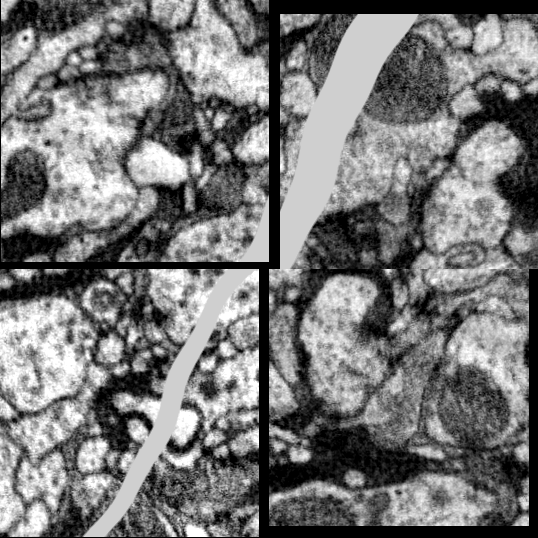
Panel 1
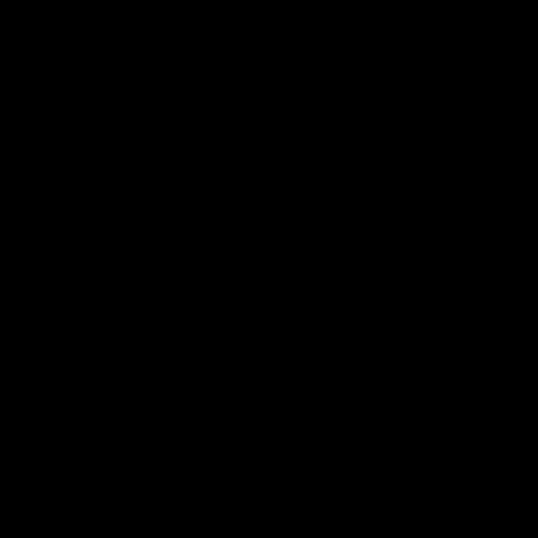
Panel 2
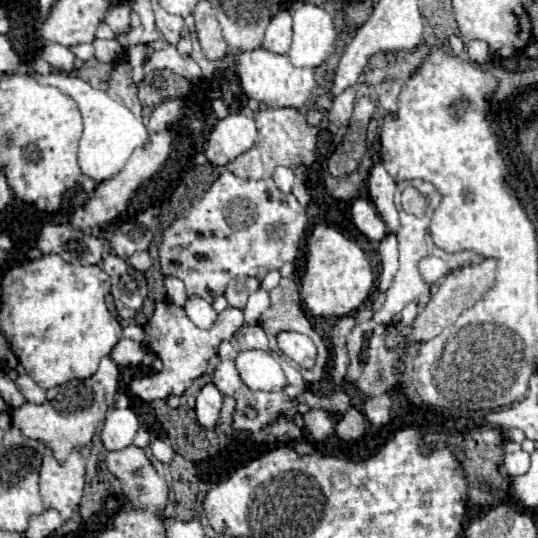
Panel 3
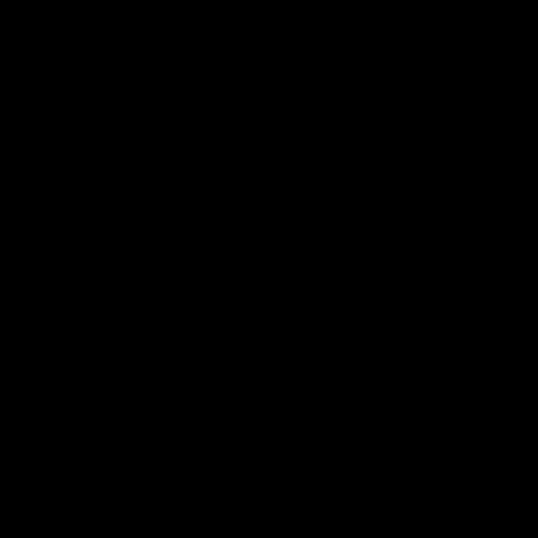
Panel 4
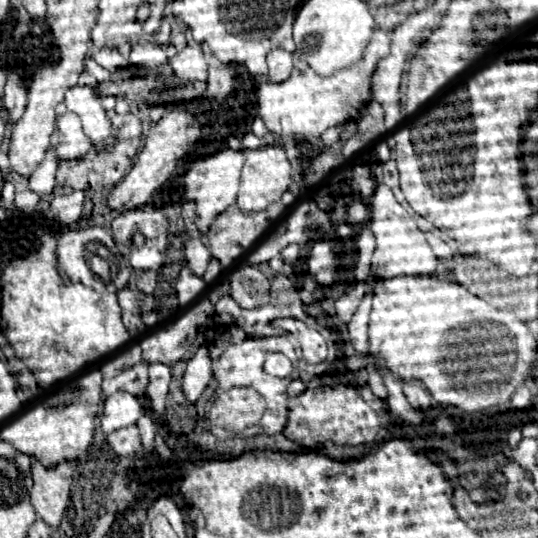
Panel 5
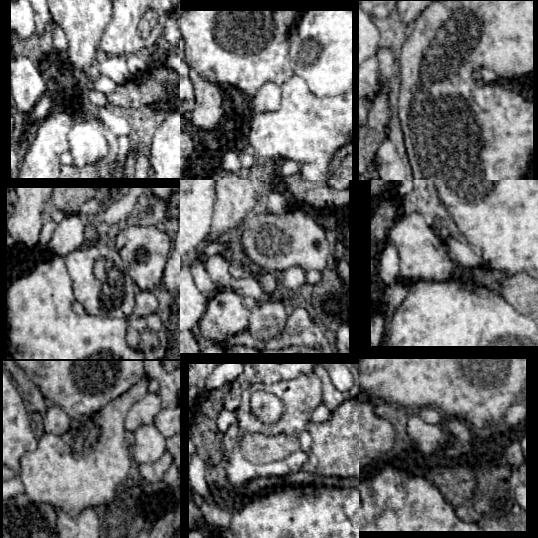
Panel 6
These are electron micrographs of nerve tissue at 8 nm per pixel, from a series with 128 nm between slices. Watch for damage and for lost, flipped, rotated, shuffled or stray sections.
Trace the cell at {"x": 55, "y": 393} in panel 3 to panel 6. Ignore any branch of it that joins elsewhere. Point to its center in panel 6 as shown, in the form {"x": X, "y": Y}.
{"x": 77, "y": 470}

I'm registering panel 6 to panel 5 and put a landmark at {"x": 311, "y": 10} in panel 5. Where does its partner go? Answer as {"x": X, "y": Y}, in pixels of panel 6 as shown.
{"x": 302, "y": 33}

